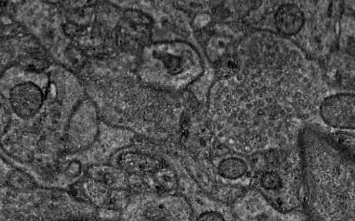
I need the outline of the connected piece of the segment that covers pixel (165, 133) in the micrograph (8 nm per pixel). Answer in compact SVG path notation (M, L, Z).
M125 50L109 58L87 57L78 72L86 97L94 102L99 119L107 124L130 129L154 143L177 143L183 117L200 104L187 89L171 92L143 84L137 74L139 61L139 53Z

